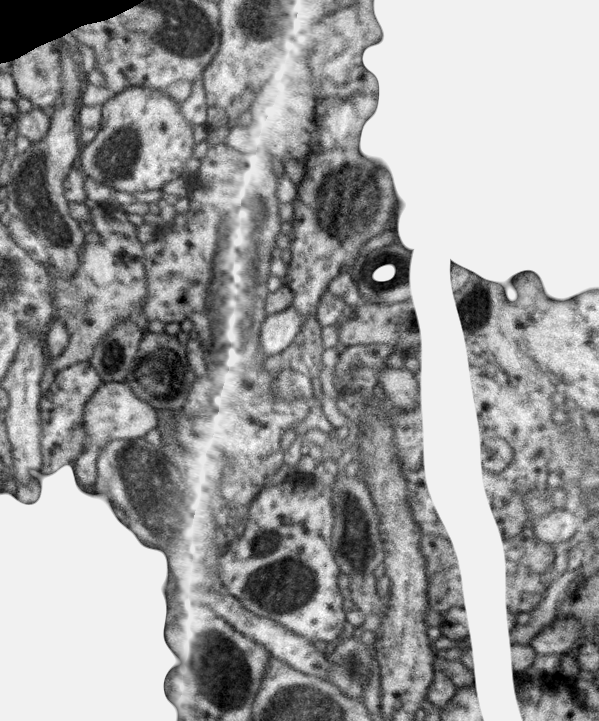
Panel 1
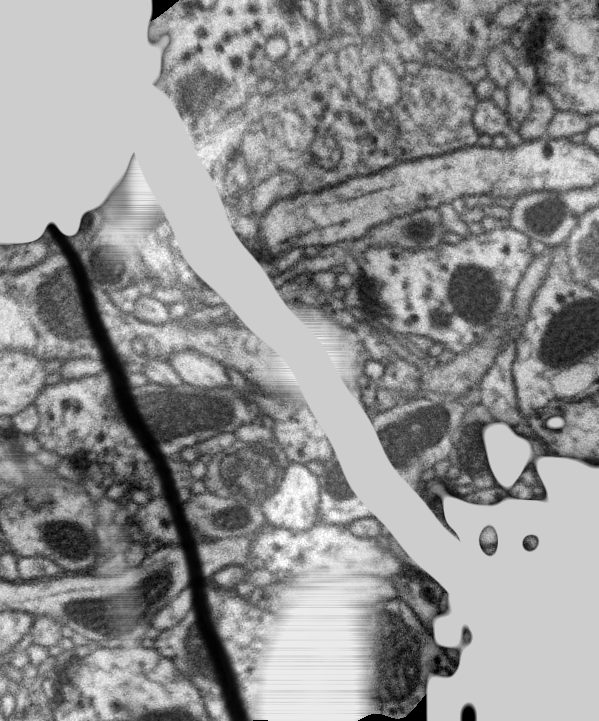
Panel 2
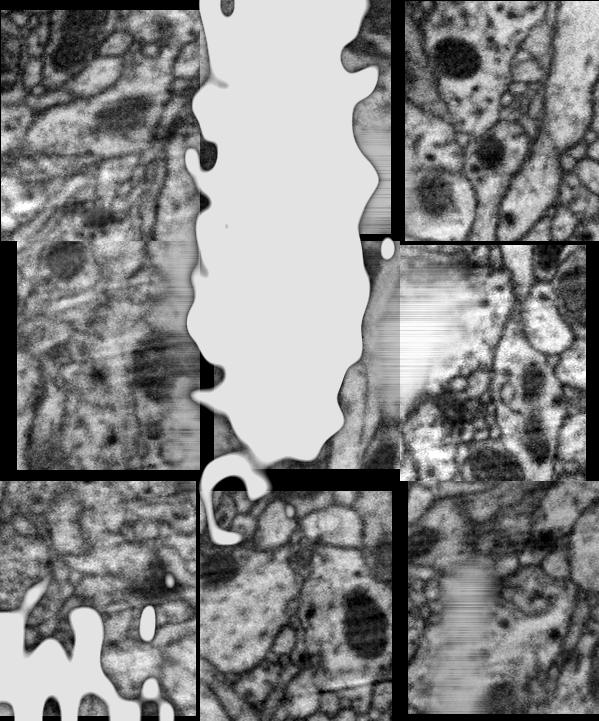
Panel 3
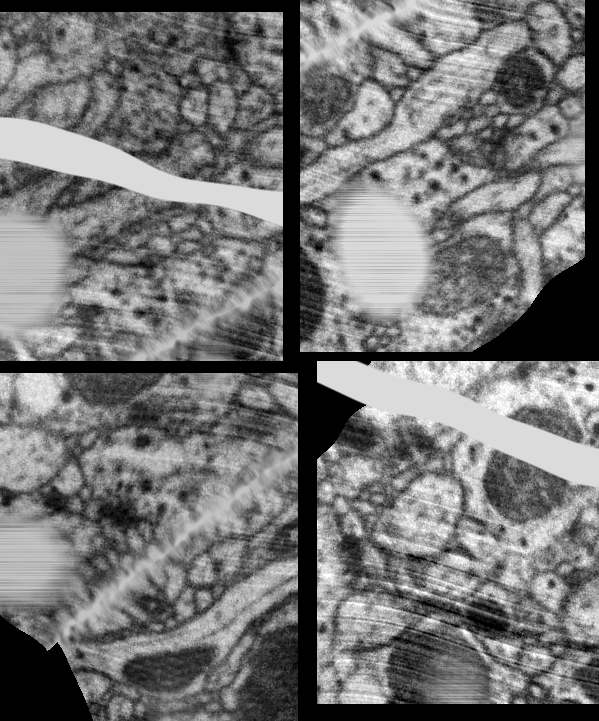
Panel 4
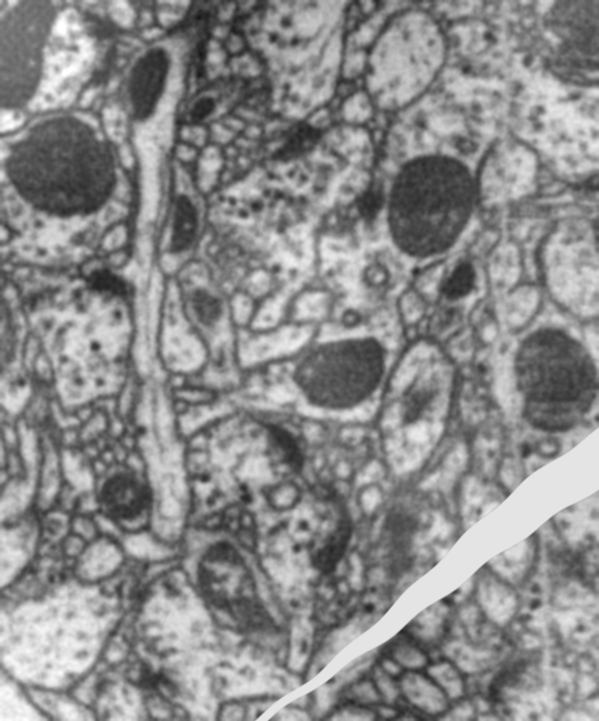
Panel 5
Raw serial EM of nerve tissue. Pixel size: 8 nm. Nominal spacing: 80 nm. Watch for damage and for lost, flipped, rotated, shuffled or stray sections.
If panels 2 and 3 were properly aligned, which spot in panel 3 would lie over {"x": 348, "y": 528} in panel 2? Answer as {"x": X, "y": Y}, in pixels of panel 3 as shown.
{"x": 486, "y": 357}

